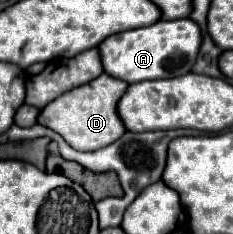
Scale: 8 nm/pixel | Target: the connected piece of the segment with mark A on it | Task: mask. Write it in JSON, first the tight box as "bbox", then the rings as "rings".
{"bbox":[98,18,202,84],"rings":[[[182,18],[182,20],[158,20],[152,26],[114,34],[108,40],[104,40],[98,48],[104,72],[128,84],[134,84],[156,78],[184,76],[192,72],[192,64],[196,64],[200,44],[202,44],[200,26],[192,24],[192,20],[188,18]]]}

